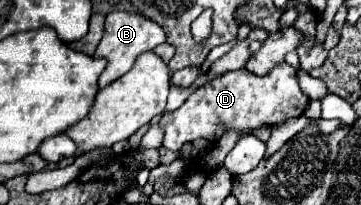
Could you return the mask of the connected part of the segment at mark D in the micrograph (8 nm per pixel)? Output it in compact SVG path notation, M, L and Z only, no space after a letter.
M283 62L267 76L255 76L243 68L203 84L183 102L181 108L161 116L161 126L165 130L163 146L167 150L179 150L185 142L193 142L193 138L219 142L227 130L237 130L245 136L261 126L273 126L301 116L309 104L309 96L299 88L297 72L299 68Z

